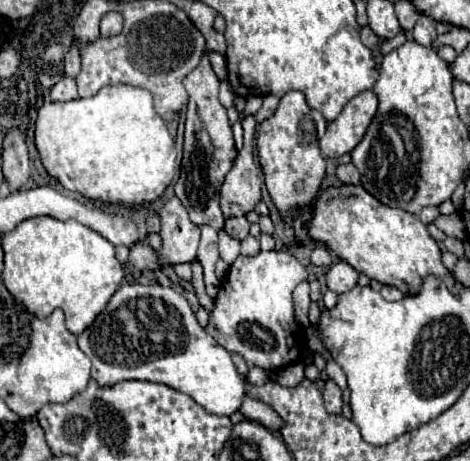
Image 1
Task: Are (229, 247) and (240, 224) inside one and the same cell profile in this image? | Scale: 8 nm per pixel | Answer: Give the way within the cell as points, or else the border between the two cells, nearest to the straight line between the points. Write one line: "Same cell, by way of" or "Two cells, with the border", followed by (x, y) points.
Two cells, with the border (222, 228), (223, 230), (226, 230), (226, 233), (228, 233), (230, 237), (235, 237), (236, 239), (241, 240)

